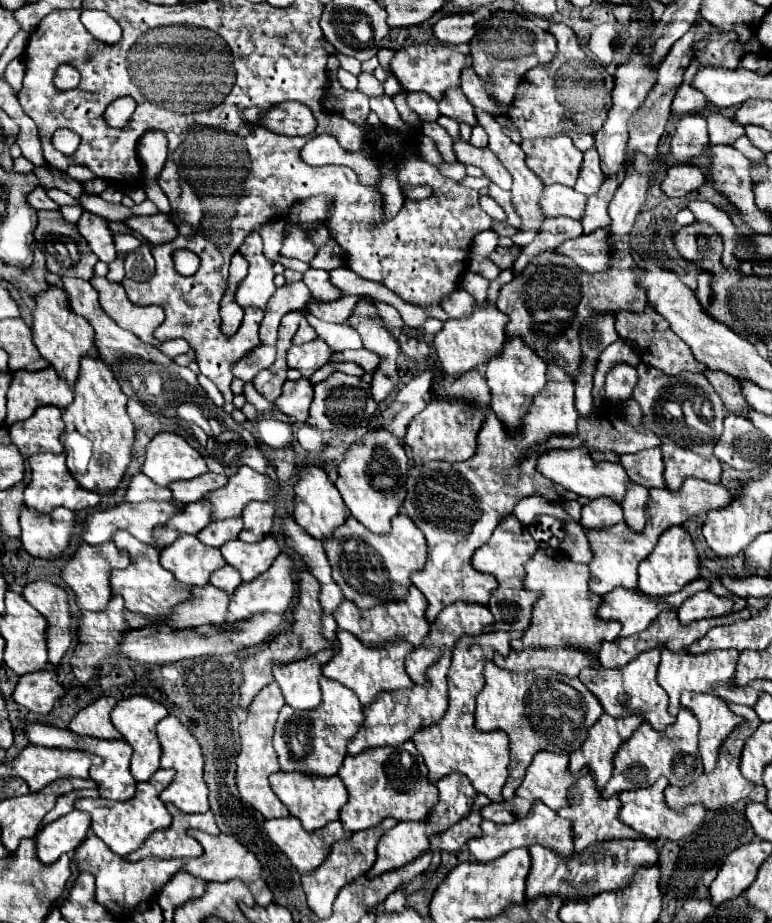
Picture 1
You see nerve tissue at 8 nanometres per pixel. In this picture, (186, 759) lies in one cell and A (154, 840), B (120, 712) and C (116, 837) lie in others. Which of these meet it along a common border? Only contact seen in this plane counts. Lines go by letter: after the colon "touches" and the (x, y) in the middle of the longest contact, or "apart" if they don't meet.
A: touches (178, 808)
B: touches (158, 739)
C: touches (165, 789)

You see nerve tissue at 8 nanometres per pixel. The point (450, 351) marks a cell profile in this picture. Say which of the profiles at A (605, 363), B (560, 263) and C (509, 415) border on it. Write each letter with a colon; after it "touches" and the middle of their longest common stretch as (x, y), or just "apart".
A: apart
B: touches (507, 318)
C: touches (499, 353)

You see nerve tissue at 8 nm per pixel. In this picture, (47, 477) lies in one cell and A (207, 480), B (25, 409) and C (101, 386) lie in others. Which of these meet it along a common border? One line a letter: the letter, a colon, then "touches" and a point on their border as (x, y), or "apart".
A: apart
B: apart
C: touches (84, 487)

